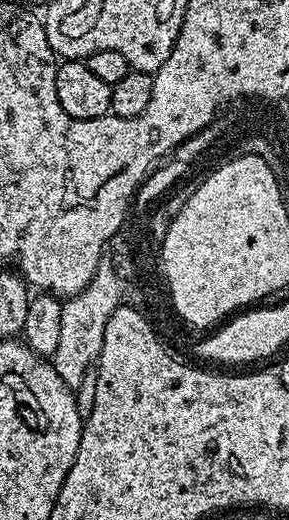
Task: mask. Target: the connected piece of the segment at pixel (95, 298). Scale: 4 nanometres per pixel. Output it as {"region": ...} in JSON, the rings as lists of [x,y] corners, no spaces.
{"region":[[[103,259],[87,287],[75,296],[66,298],[61,304],[62,326],[59,327],[59,344],[51,360],[59,377],[72,389],[76,389],[82,382],[87,367],[96,362],[102,351],[107,322],[123,301],[121,287],[123,281],[118,277],[113,263]]]}

